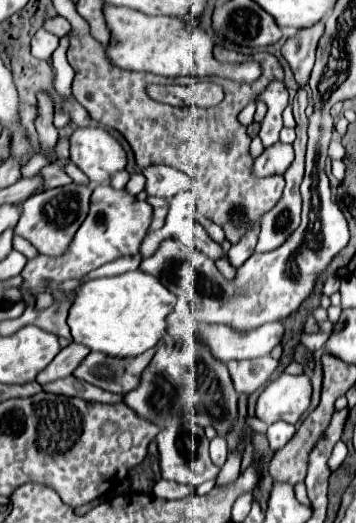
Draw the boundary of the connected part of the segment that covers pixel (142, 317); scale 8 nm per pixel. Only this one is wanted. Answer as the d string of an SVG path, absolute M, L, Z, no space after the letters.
M140 269L116 277L88 281L68 313L72 339L92 351L112 353L112 357L136 357L158 345L166 331L166 315L174 309L178 297L152 275Z

